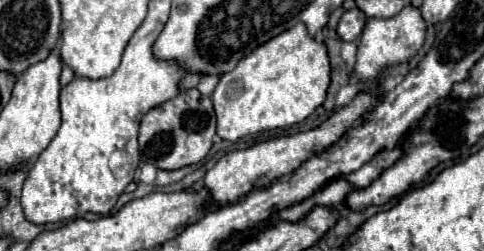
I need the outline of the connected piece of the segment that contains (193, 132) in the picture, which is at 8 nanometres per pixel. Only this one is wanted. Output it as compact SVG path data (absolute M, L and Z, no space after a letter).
M187 89L181 91L175 99L169 99L163 105L151 109L141 119L139 129L141 161L167 171L195 165L203 161L205 155L209 153L213 137L215 137L215 111L211 99L201 95L197 89Z

